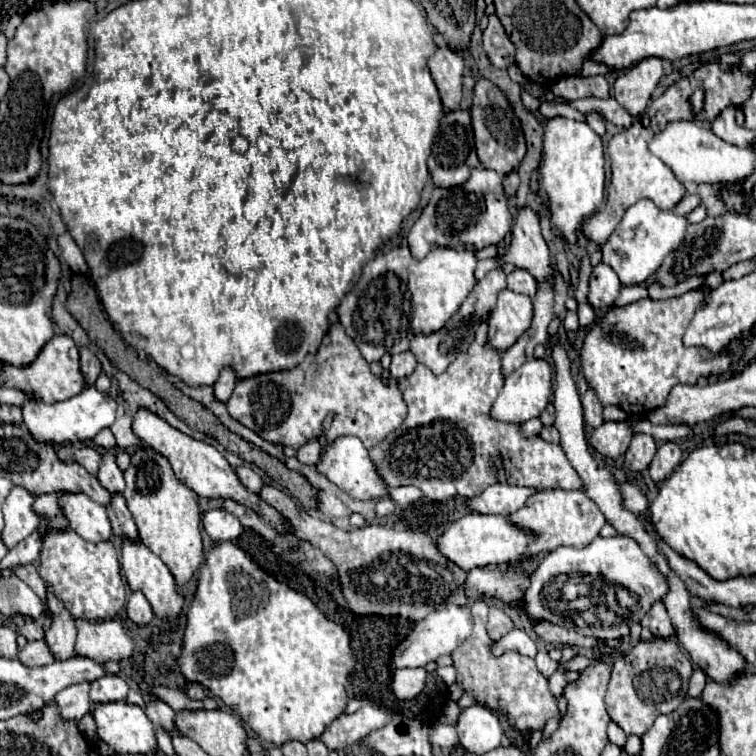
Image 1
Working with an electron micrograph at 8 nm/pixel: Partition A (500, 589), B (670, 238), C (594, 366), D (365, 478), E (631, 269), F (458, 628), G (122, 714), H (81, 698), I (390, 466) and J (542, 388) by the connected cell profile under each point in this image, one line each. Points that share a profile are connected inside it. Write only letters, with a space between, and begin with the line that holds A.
A
B E
C
D
F
G
H
I
J

